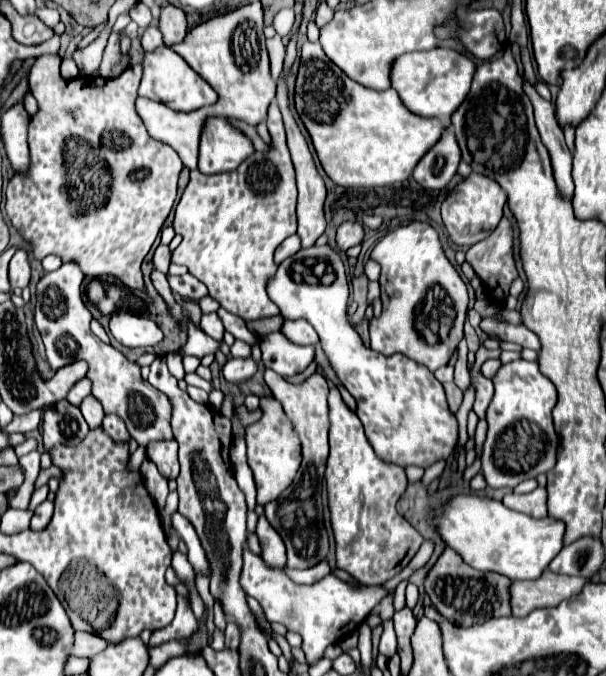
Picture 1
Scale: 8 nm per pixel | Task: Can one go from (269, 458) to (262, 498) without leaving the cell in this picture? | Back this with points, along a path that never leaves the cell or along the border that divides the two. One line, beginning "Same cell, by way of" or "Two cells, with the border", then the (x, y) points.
Same cell, by way of (271, 479)

